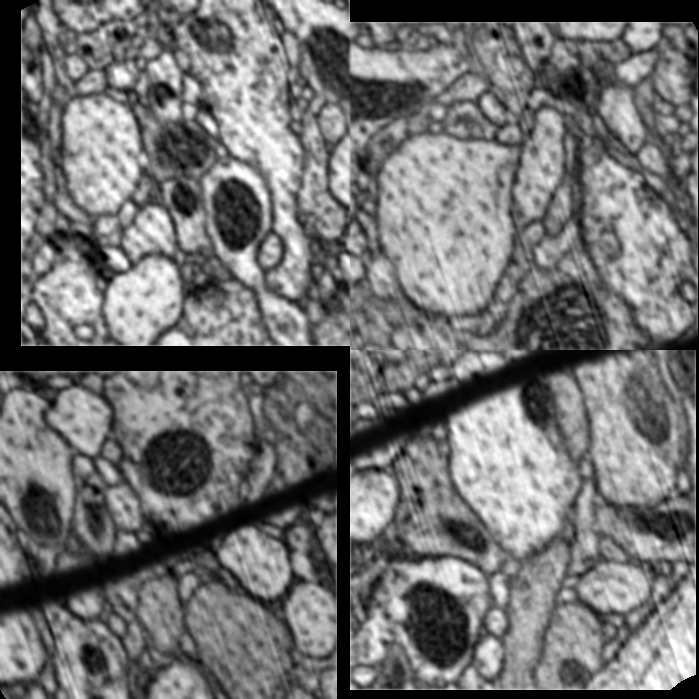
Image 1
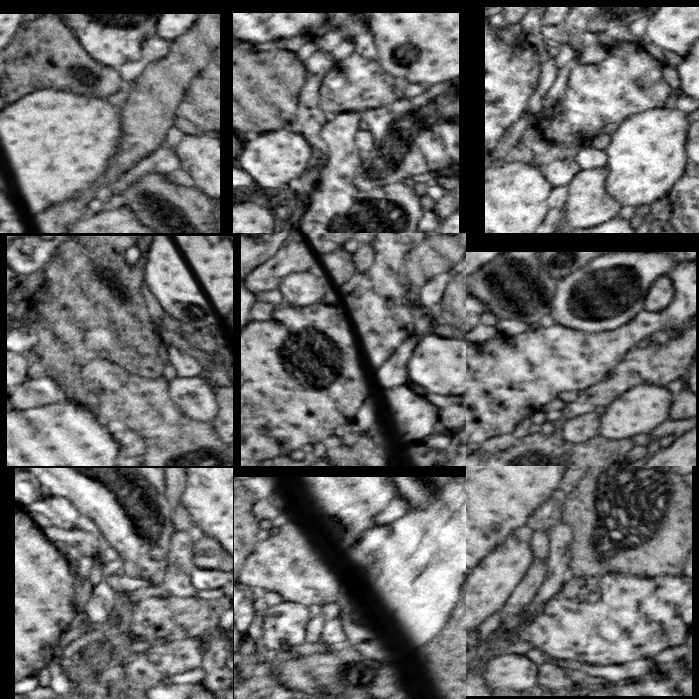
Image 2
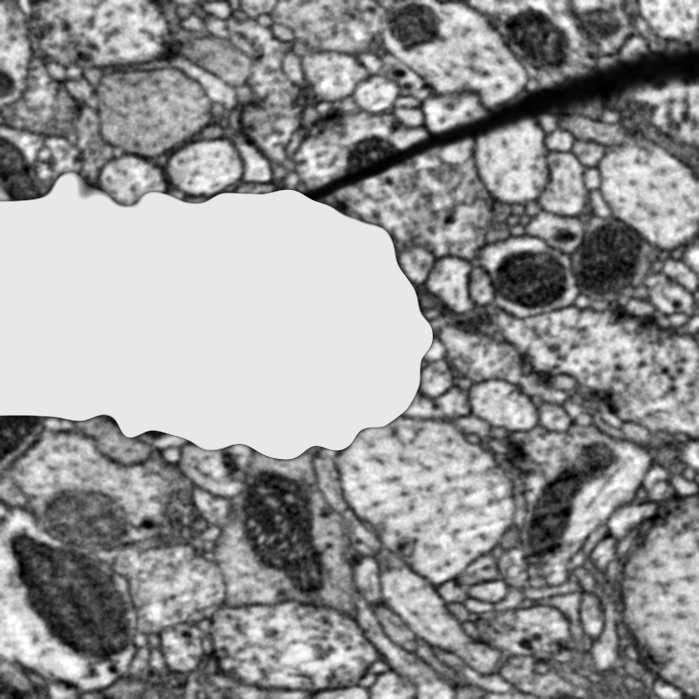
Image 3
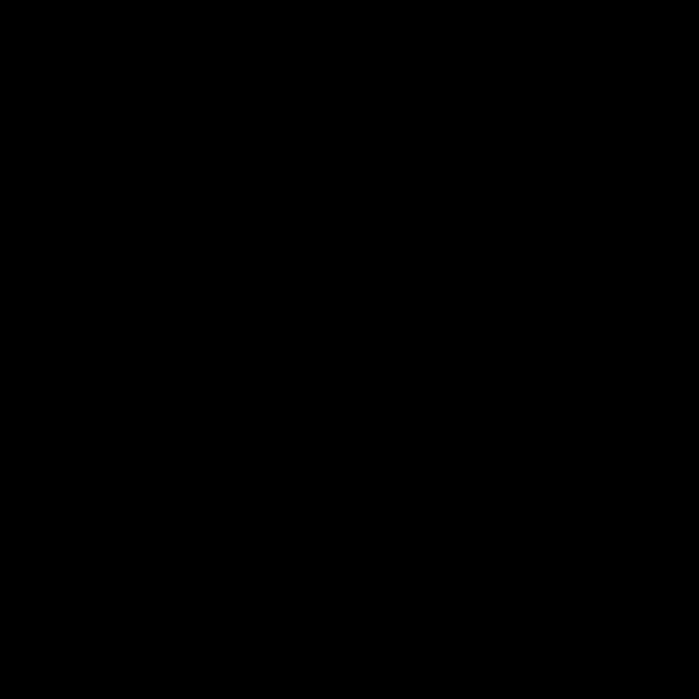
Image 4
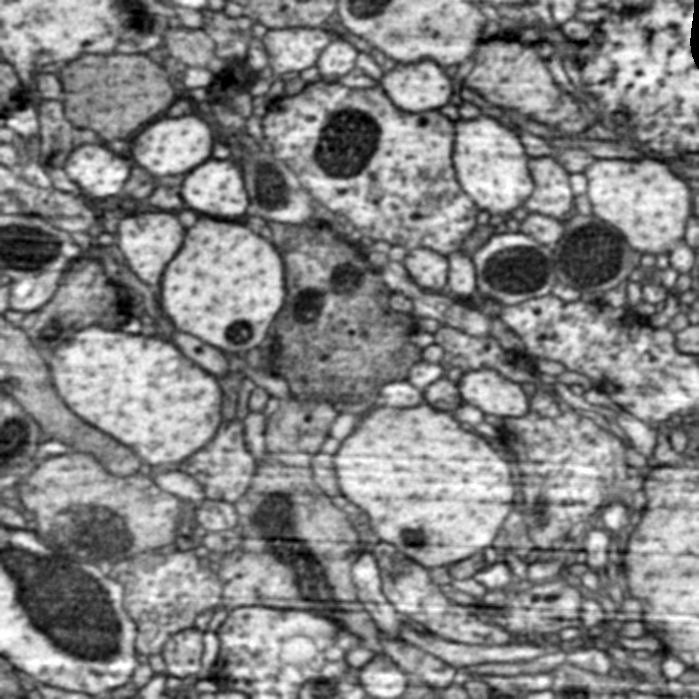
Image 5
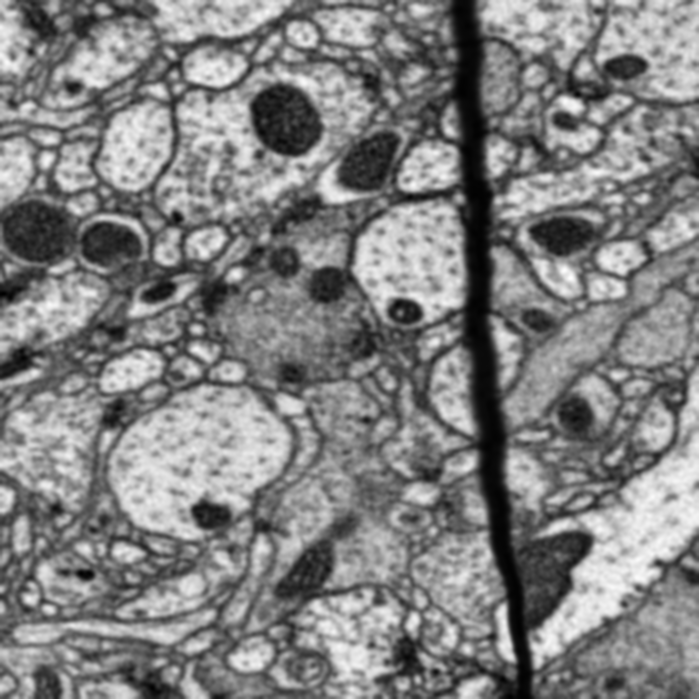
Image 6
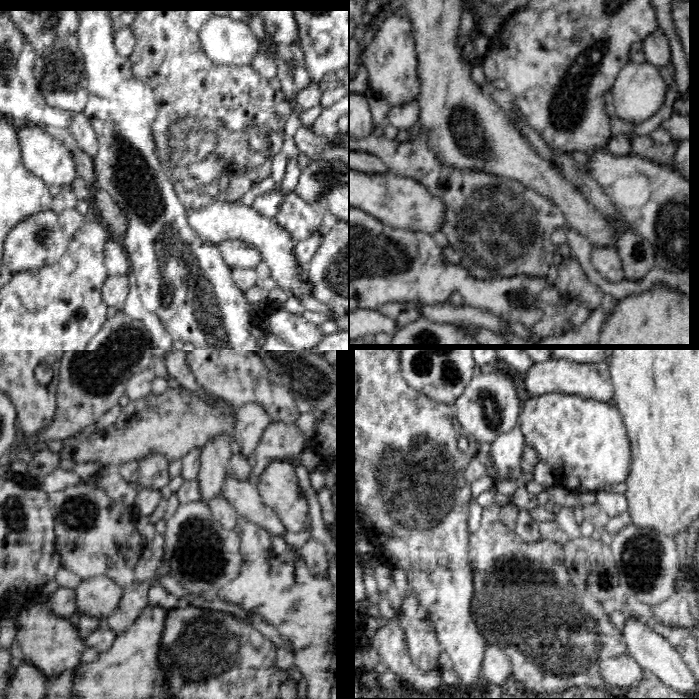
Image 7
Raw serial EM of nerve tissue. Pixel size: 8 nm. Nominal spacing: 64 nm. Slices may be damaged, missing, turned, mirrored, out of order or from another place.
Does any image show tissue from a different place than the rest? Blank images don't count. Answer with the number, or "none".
7

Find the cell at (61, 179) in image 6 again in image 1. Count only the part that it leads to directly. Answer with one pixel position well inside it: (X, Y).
(153, 230)

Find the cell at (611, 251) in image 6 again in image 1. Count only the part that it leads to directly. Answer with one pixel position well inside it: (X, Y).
(488, 655)

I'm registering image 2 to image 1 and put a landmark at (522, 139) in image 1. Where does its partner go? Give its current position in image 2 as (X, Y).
(466, 580)

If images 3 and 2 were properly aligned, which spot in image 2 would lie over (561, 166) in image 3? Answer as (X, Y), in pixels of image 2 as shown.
(587, 182)

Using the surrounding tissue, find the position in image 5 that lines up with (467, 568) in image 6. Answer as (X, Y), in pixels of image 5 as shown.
(167, 589)

